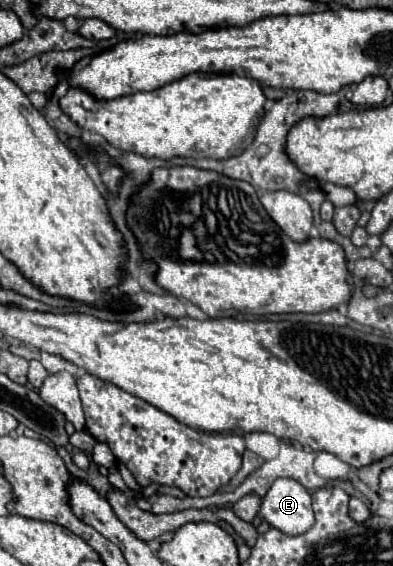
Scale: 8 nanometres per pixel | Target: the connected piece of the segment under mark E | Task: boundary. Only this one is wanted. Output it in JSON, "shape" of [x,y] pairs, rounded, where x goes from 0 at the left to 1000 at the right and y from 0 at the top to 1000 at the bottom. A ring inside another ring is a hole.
{"shape":[[[707,846],[667,882],[662,913],[728,945],[758,945],[799,928],[789,867],[748,846]]]}

